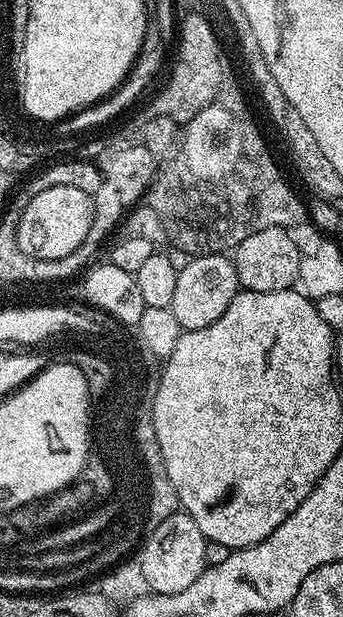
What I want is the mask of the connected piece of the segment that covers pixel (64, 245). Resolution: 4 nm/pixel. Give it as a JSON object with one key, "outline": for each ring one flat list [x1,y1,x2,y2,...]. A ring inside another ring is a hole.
{"outline":[[55,186,46,188,46,192,38,192,38,196,34,196,20,213,16,233,18,248,22,248,26,256,42,260,58,260,69,256,86,240,86,232,90,232,90,224,94,220,93,201,93,195,73,186]]}

